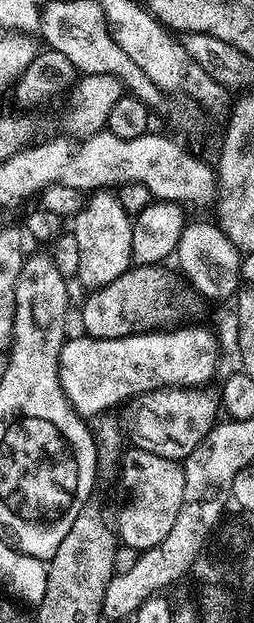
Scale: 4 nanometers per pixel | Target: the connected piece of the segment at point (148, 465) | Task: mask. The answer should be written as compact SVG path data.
M132 446L129 467L135 469L135 481L141 483L135 487L135 497L129 503L129 509L120 506L117 511L118 542L124 547L133 548L136 553L142 553L151 547L161 545L165 537L169 537L169 529L173 529L173 521L177 521L177 513L181 510L181 501L185 497L185 473L180 460L157 457L157 453L147 453L140 447Z

